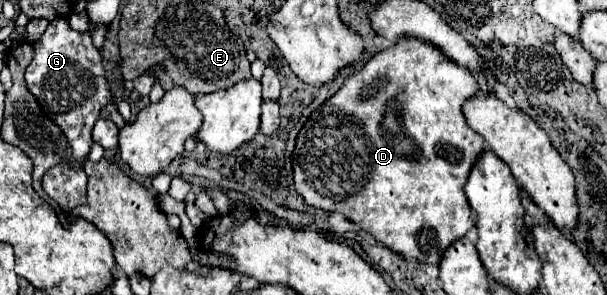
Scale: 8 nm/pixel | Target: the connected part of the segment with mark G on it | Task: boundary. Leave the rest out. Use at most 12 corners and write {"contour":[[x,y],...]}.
{"contour":[[53,20],[25,82],[71,160],[111,100],[91,36]]}

